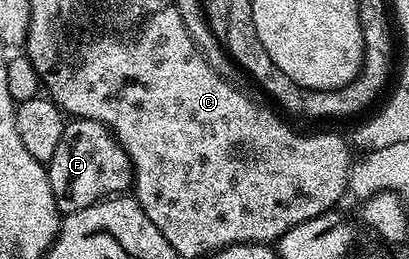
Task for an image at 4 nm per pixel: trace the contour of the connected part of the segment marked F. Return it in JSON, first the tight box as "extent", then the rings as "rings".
{"extent":[45,118,133,215],"rings":[[[72,118],[64,122],[61,141],[45,166],[53,201],[63,215],[124,194],[133,183],[131,158],[109,128],[92,119]]]}

